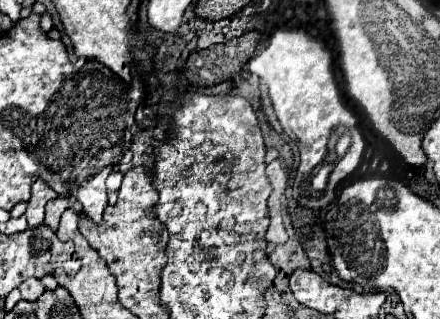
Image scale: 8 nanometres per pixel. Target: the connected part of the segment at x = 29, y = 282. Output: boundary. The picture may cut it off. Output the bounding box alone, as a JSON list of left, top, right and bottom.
[19,277,45,301]

